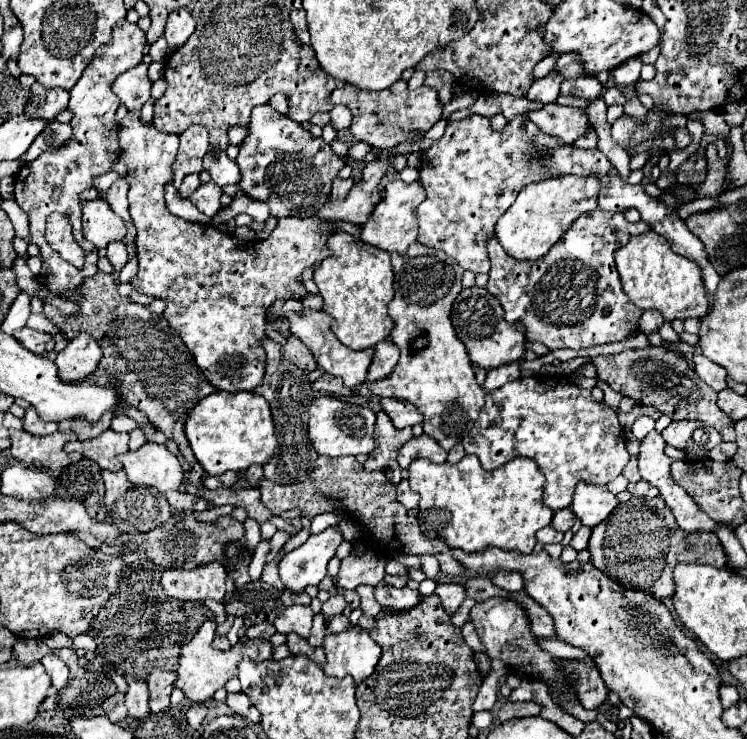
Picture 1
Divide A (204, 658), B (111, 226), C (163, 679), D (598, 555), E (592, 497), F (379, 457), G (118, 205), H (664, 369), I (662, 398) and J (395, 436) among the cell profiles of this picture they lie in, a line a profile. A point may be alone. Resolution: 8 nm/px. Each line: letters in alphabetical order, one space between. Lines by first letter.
A
B
C
D
E
F J
G
H I

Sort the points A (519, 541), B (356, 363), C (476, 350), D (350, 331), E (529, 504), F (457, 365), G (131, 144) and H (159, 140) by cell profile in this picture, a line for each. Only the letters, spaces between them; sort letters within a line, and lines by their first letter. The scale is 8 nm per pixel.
A E
B
C
D
F
G H

